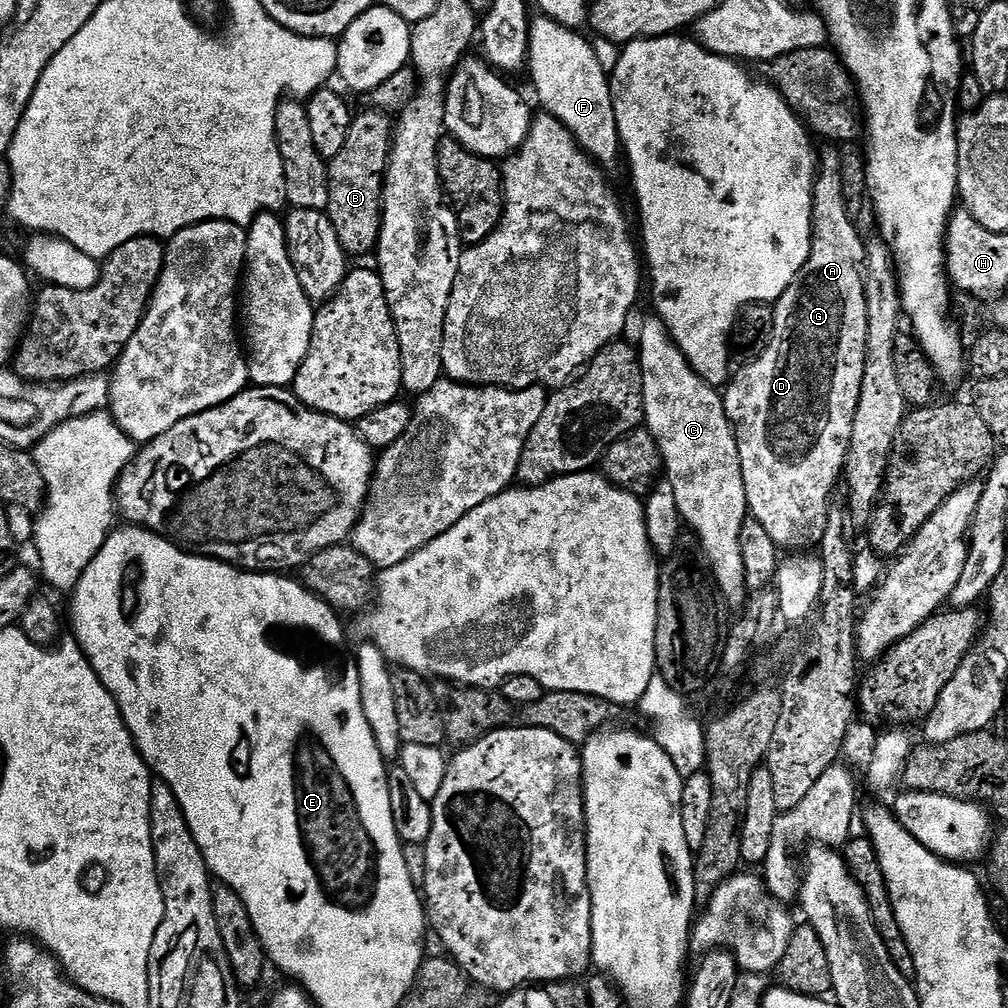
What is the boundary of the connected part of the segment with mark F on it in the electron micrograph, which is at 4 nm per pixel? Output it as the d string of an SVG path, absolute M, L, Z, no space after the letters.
M535 17L529 23L526 66L543 109L563 124L579 147L597 163L610 164L618 156L618 126L612 90L595 50L580 34L556 20Z

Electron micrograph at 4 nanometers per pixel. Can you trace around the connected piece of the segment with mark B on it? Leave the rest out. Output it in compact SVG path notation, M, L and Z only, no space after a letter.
M369 111L353 119L344 149L327 165L329 198L326 215L338 242L352 258L364 256L370 250L372 252L381 239L381 193L394 143L393 121L388 121L389 117L383 111Z

